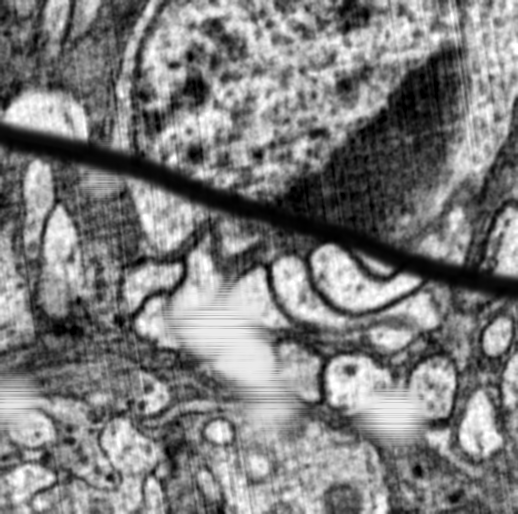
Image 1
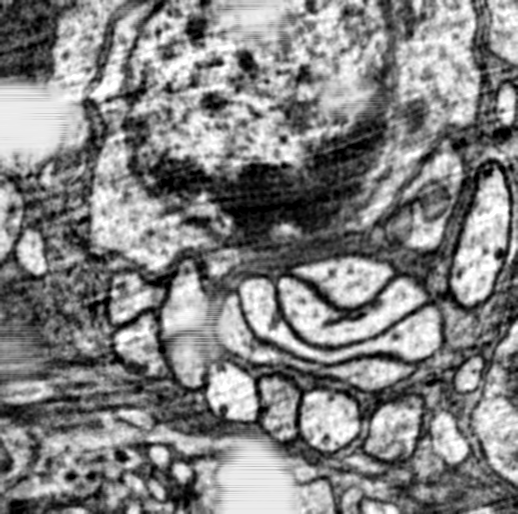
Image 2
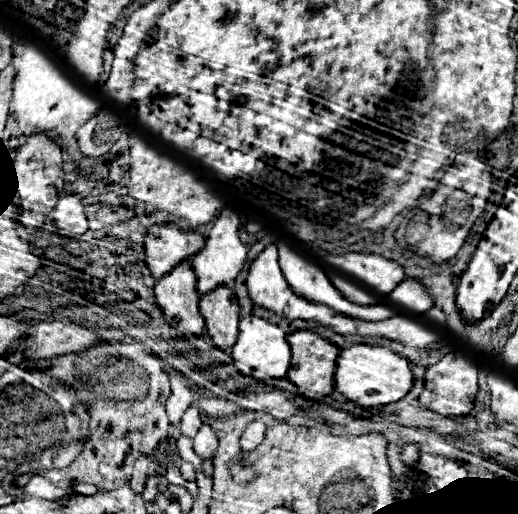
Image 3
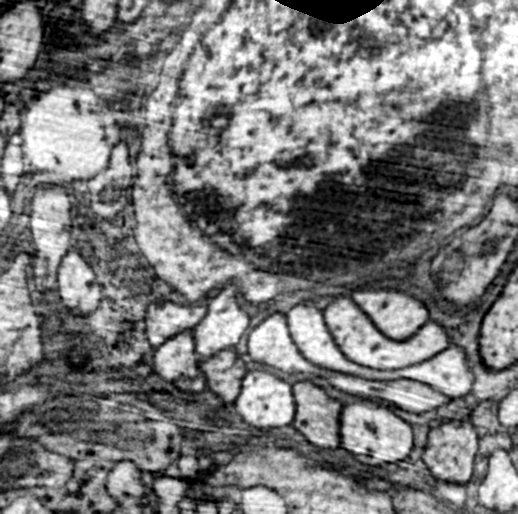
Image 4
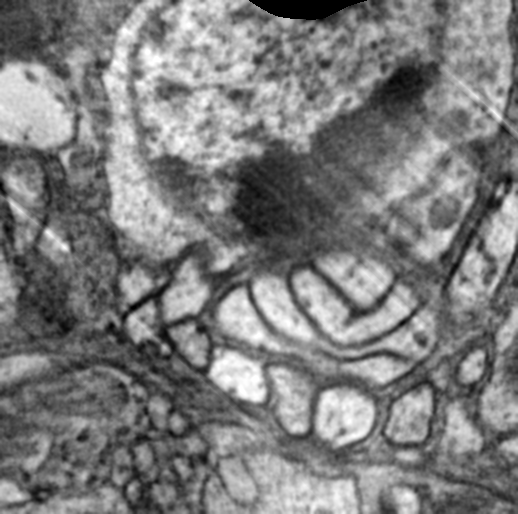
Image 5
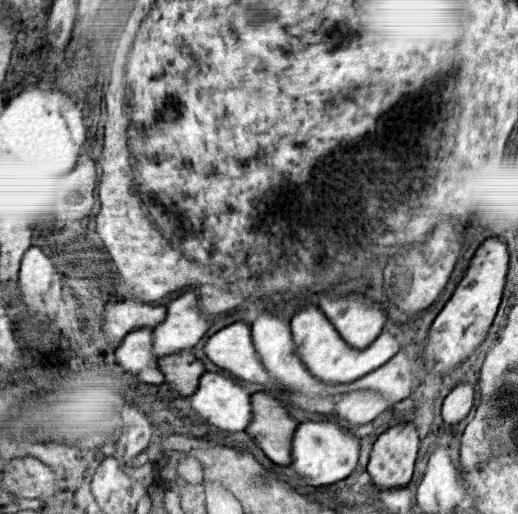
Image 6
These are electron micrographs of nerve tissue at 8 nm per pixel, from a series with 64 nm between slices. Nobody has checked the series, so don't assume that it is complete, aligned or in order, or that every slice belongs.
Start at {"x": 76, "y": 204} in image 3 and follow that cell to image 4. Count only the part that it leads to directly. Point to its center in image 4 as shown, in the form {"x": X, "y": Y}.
{"x": 79, "y": 289}

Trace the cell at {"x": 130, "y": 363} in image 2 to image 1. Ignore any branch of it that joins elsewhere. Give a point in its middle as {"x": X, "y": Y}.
{"x": 153, "y": 325}

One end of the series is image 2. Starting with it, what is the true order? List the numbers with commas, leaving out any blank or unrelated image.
2, 3, 5, 4, 6, 1

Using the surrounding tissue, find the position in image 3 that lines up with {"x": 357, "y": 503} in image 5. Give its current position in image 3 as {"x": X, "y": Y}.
{"x": 388, "y": 466}

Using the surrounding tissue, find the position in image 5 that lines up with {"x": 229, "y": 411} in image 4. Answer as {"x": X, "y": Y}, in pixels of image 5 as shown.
{"x": 197, "y": 379}

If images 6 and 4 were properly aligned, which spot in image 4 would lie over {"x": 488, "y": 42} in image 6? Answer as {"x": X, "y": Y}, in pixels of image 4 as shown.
{"x": 516, "y": 63}

